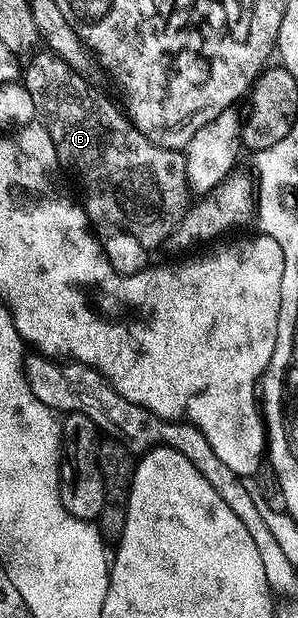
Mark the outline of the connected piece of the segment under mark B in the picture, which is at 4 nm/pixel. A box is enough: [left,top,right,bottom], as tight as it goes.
[21,52,193,251]

